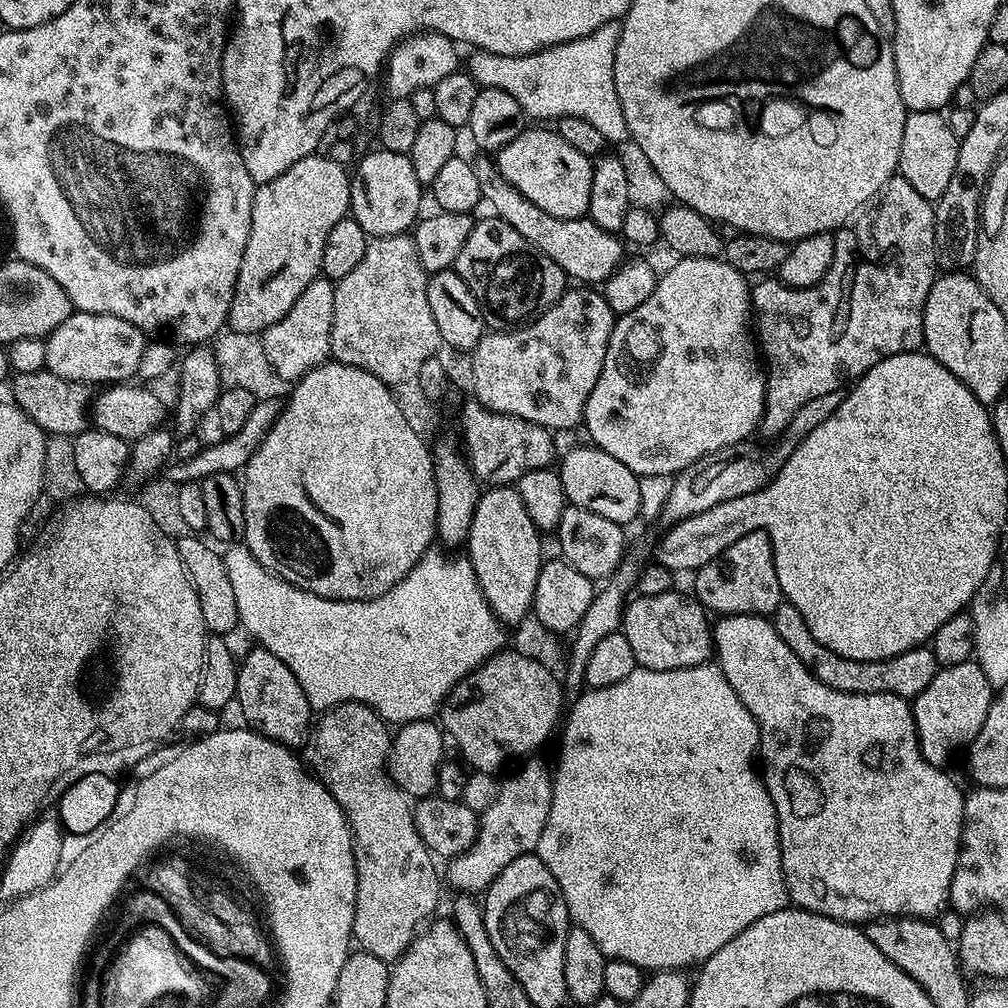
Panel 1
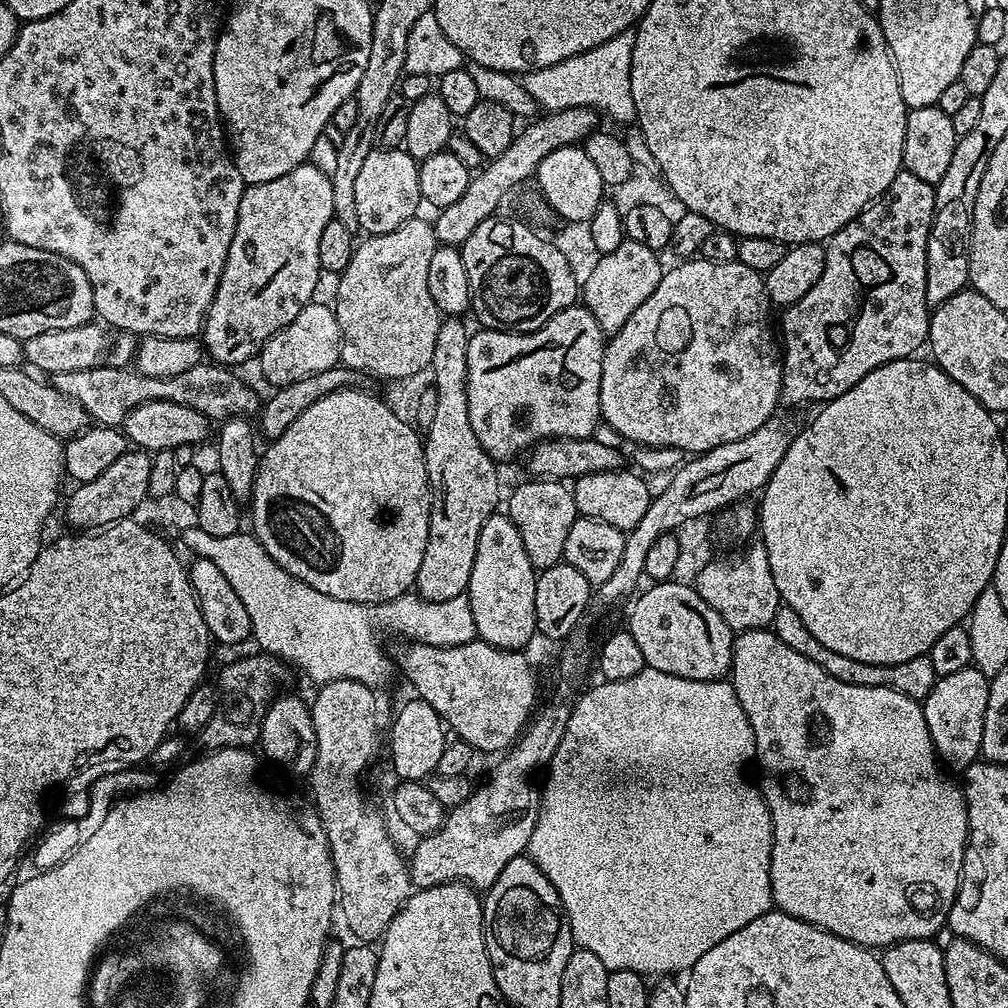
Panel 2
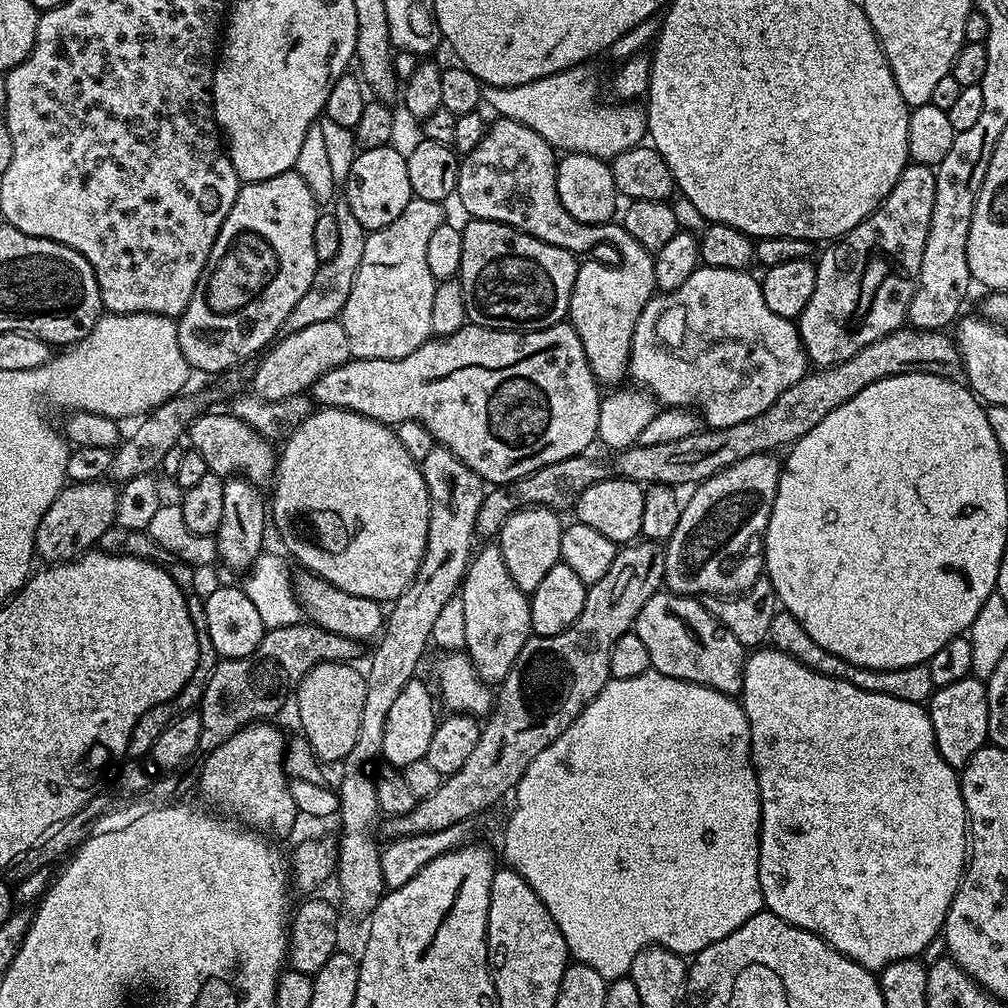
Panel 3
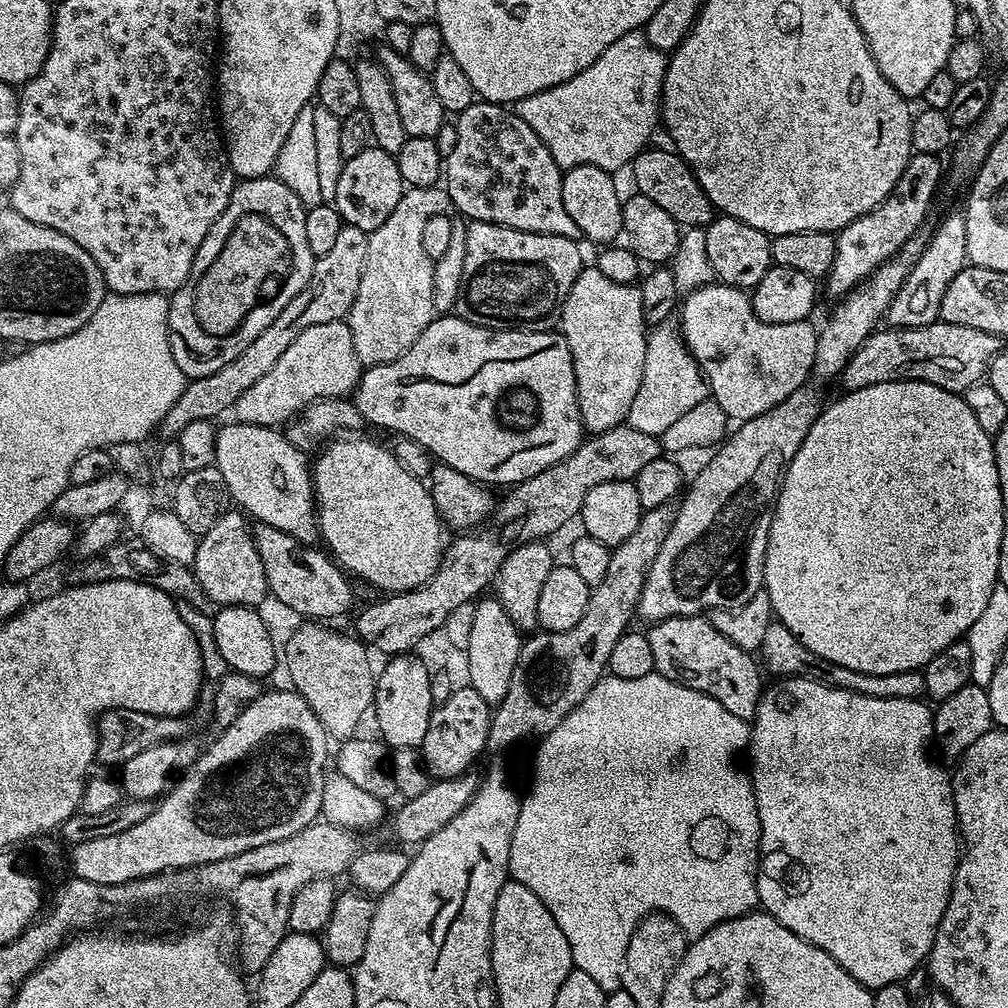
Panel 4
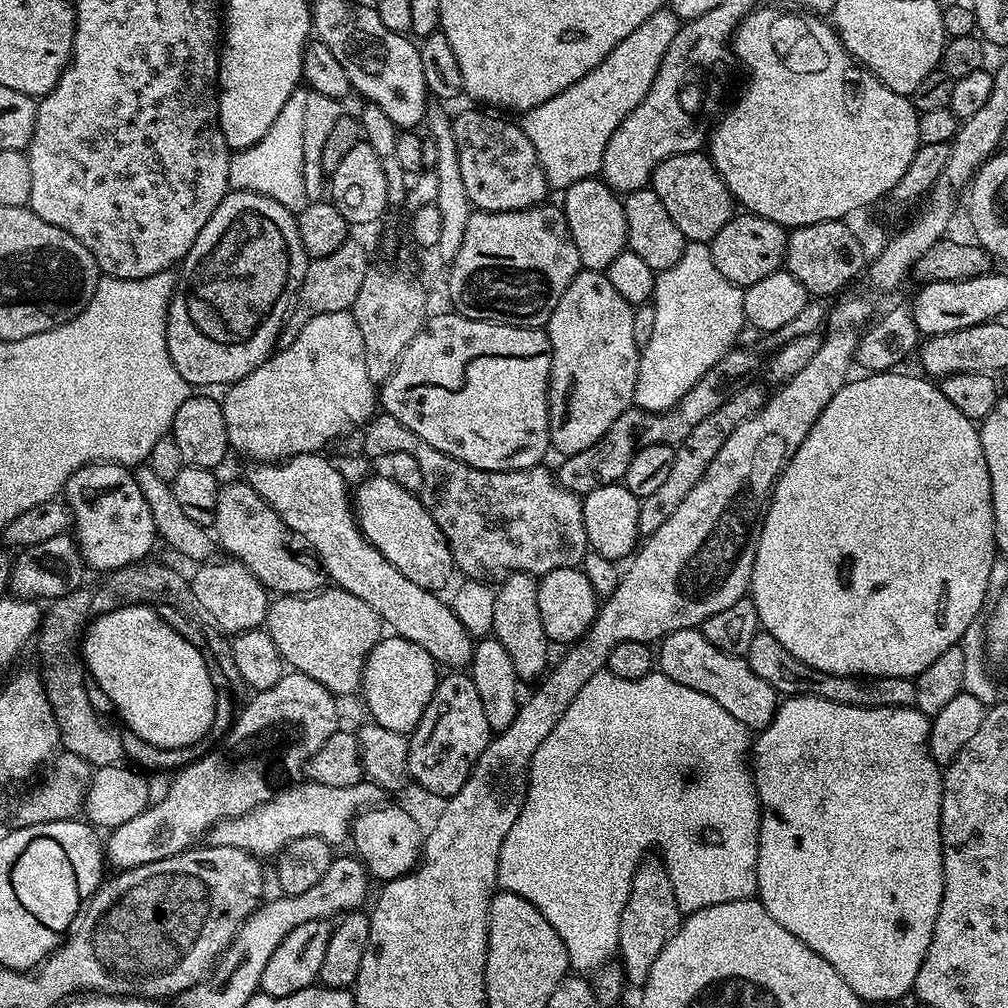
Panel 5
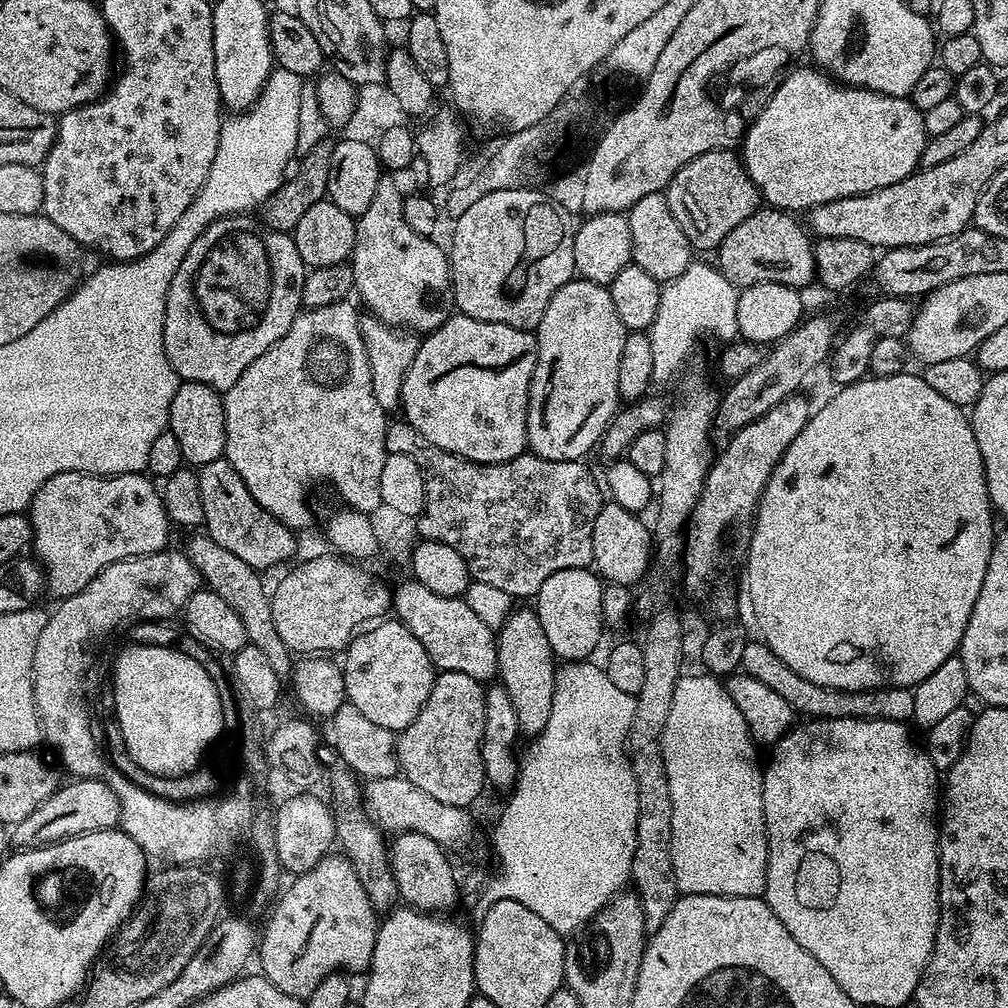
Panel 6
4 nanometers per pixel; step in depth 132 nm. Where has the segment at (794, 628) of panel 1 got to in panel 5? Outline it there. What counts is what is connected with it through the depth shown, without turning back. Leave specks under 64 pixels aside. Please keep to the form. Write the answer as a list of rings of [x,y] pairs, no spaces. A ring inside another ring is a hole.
[[[766,631],[759,632],[750,642],[747,657],[750,670],[762,678],[762,682],[770,682],[770,686],[781,697],[817,696],[826,698],[826,702],[838,702],[842,706],[862,706],[863,708],[911,708],[916,702],[916,681],[913,677],[882,678],[881,676],[843,676],[842,674],[826,674],[822,670],[814,670],[814,666],[806,666],[806,662],[798,662],[782,642],[778,642]]]

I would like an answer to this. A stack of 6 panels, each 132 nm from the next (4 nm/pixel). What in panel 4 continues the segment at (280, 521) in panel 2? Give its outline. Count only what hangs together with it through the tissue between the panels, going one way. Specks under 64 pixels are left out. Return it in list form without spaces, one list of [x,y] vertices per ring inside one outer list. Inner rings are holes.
[[[364,434],[336,439],[329,439],[319,449],[317,460],[311,465],[316,523],[322,544],[324,540],[323,547],[349,577],[361,576],[366,583],[381,588],[381,593],[409,592],[422,586],[438,570],[446,547],[446,539],[440,533],[442,521],[436,513],[429,485],[405,470],[402,462],[394,458],[391,447],[383,448],[367,440]]]

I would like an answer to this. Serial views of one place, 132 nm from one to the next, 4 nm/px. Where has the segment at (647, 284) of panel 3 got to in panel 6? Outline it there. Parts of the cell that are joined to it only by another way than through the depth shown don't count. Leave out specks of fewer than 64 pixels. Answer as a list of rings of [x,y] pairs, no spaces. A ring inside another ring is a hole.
[[[573,278],[566,282],[550,298],[546,314],[534,330],[536,338],[536,365],[530,378],[526,434],[531,455],[547,460],[583,461],[588,451],[599,445],[609,422],[621,407],[618,394],[618,366],[622,362],[622,346],[626,346],[628,329],[622,326],[618,310],[614,310],[614,298],[603,284]]]

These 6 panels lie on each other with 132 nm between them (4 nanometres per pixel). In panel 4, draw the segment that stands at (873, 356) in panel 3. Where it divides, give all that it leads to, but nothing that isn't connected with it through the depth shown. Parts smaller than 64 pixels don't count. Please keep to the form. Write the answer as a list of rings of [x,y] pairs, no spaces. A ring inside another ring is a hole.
[[[945,320],[917,328],[885,327],[877,330],[854,350],[842,373],[844,388],[849,392],[878,386],[882,382],[921,380],[939,388],[962,394],[970,386],[981,383],[988,375],[992,359],[1002,350],[1001,337],[974,330],[974,326],[954,326]]]

